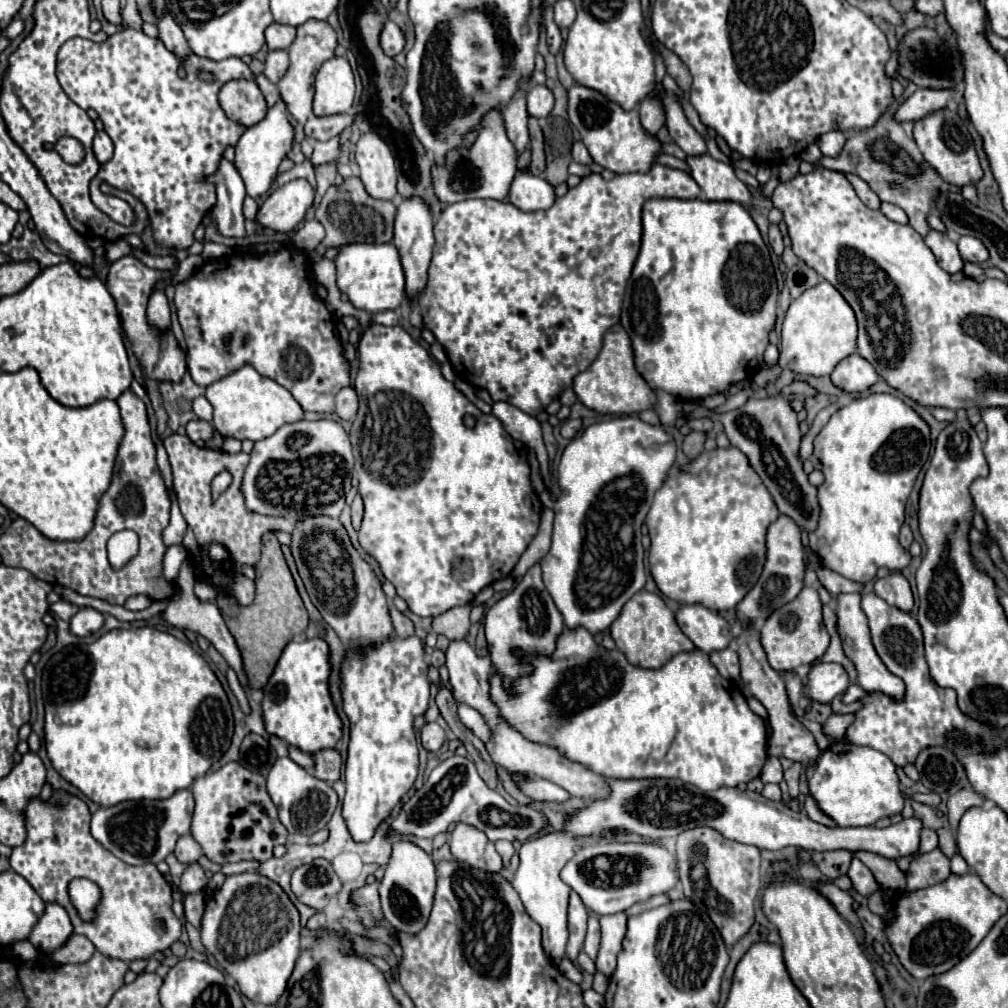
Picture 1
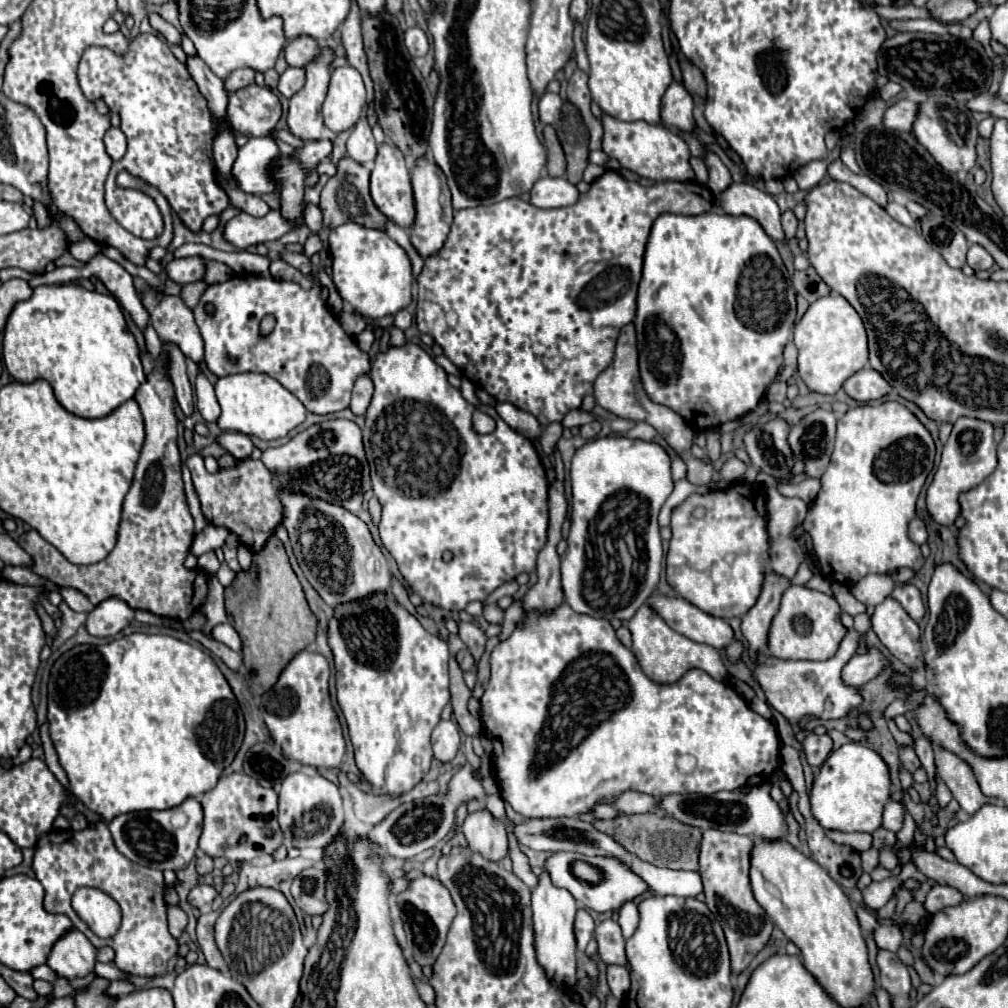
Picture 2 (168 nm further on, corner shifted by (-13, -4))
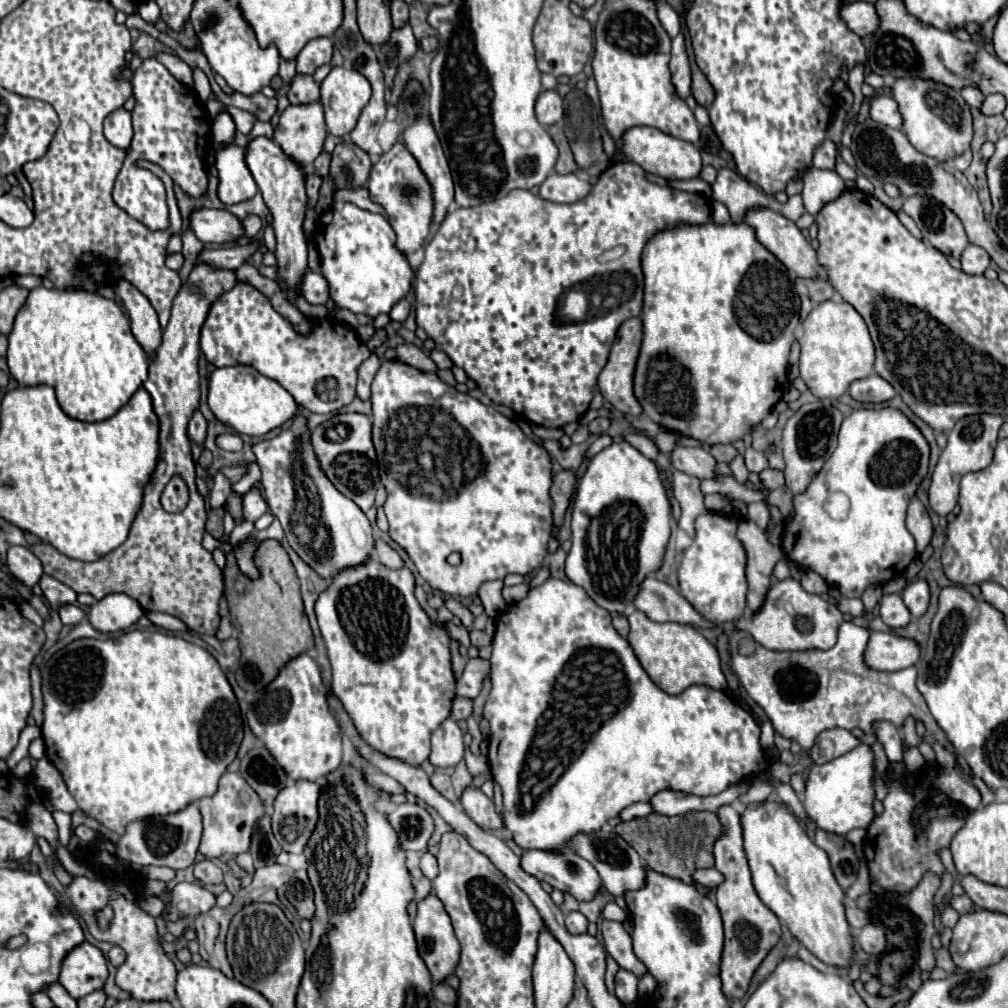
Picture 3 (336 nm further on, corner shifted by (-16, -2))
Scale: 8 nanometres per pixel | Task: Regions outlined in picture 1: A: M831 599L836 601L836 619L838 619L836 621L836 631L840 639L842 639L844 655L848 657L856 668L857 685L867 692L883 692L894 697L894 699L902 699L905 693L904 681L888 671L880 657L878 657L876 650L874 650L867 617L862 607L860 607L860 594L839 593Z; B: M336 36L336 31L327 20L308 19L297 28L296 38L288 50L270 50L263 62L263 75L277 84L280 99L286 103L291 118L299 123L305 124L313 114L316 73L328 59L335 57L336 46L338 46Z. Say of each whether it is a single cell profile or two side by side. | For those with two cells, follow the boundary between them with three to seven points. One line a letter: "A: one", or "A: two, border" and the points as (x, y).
A: one
B: two, border (287, 50), (288, 66), (277, 84)

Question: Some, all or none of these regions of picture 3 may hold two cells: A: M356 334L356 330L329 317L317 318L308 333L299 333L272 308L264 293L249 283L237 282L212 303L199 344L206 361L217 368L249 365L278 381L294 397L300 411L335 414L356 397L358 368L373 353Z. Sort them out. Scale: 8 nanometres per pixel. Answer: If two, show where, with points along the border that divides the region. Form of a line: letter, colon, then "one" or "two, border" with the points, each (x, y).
A: one

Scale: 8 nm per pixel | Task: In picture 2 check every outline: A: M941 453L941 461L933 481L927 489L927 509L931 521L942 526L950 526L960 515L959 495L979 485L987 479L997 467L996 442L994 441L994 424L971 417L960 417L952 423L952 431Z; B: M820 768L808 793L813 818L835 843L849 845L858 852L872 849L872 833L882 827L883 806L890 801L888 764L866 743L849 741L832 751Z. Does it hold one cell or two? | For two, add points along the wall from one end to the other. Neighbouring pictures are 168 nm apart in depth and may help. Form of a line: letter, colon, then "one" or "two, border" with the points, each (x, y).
A: one
B: two, border (826, 830), (865, 831), (871, 834)

